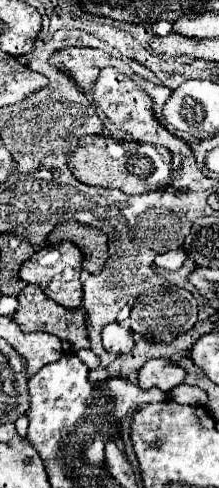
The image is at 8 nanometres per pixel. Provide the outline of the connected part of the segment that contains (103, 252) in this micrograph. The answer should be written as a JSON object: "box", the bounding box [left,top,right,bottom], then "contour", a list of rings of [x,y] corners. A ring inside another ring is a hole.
{"box":[49,220,109,274],"contour":[[[67,220],[65,224],[59,224],[49,234],[49,244],[57,242],[73,242],[83,252],[83,270],[89,274],[99,274],[105,268],[105,262],[109,260],[109,246],[107,236],[99,228],[79,224],[75,220]]]}

